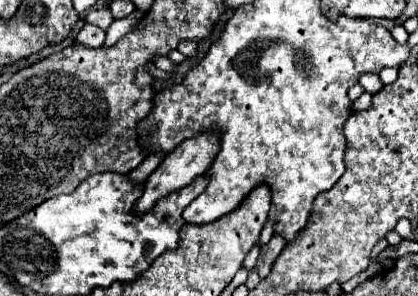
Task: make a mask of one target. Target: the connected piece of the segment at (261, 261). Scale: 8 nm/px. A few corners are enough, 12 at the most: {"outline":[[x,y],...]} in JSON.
{"outline":[[274,236],[258,256],[256,270],[264,280],[286,246]]}

